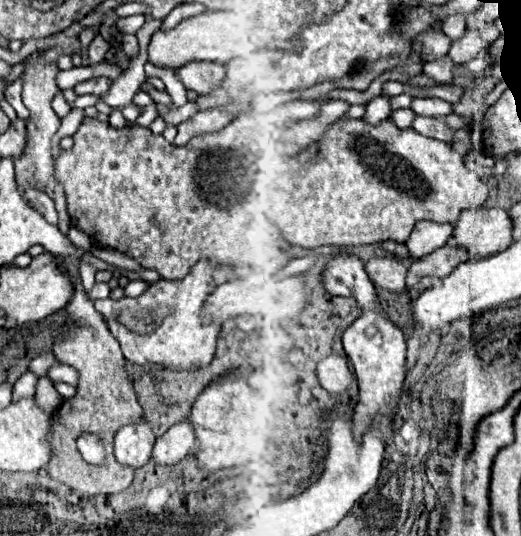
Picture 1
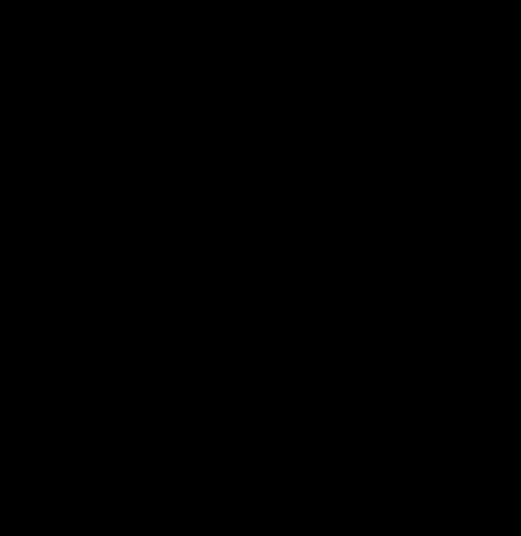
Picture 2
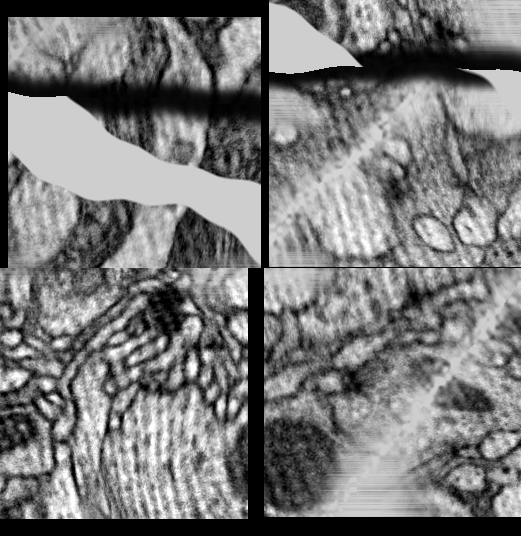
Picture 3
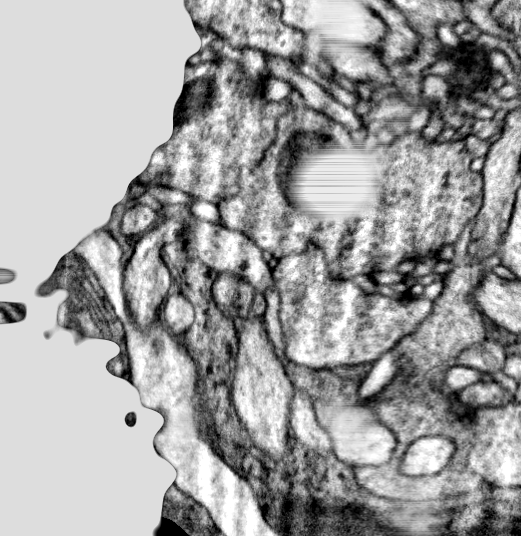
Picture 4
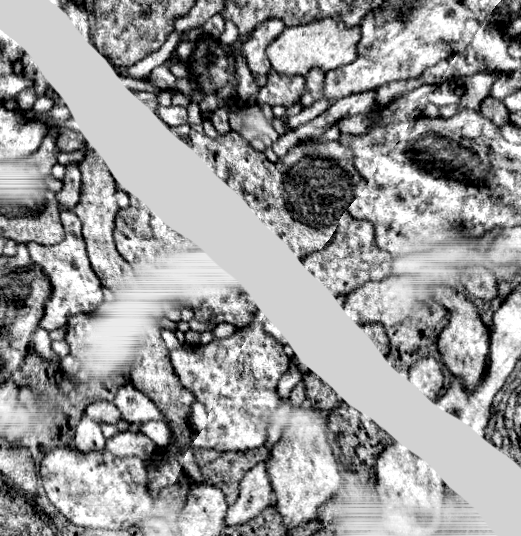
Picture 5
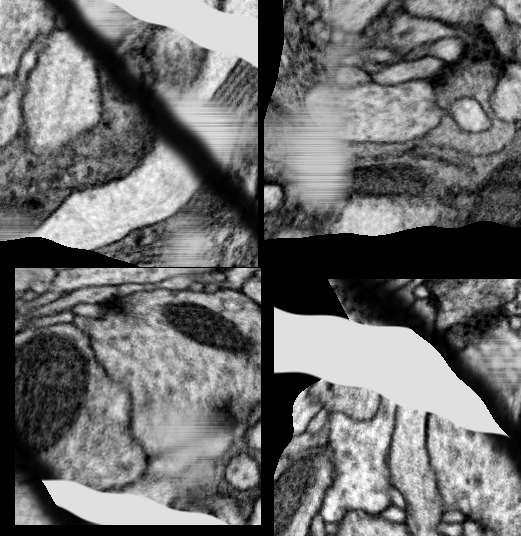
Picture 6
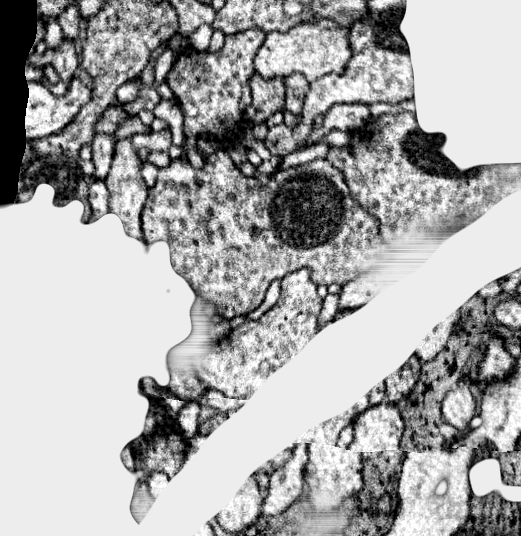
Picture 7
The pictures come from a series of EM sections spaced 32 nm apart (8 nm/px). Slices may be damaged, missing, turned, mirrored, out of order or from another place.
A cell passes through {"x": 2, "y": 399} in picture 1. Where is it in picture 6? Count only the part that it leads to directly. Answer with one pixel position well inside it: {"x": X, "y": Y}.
{"x": 348, "y": 77}

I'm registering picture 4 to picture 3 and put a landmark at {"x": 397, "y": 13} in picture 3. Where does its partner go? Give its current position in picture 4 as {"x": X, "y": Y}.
{"x": 483, "y": 245}

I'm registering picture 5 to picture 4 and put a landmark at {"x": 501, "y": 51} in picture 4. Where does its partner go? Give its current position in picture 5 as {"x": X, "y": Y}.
{"x": 182, "y": 41}

